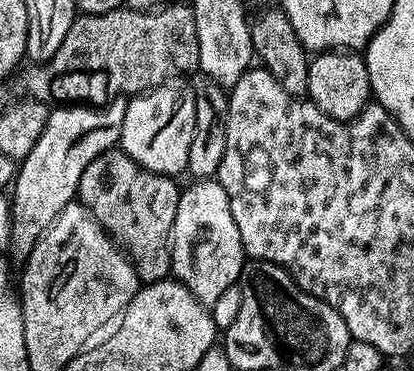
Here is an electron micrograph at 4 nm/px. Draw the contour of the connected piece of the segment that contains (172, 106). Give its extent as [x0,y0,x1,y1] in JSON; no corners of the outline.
[119,84,195,174]

